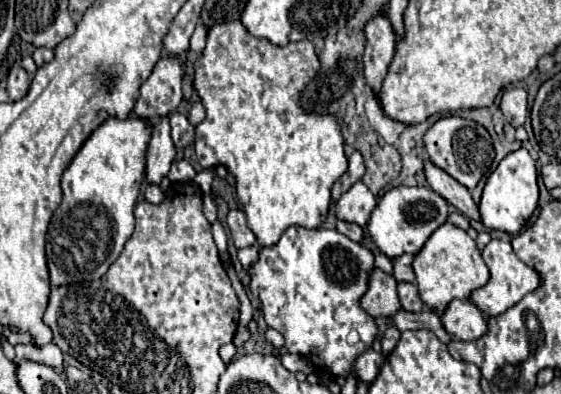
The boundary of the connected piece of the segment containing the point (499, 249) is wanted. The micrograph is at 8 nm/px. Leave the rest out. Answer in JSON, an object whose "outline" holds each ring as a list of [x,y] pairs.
{"outline":[[[491,240],[487,246],[485,246],[485,250],[483,250],[483,260],[485,260],[485,264],[489,266],[489,270],[491,270],[491,278],[489,278],[489,282],[481,288],[481,290],[475,290],[473,294],[471,294],[471,300],[473,300],[473,304],[481,310],[481,312],[485,312],[487,316],[499,316],[499,314],[503,314],[503,312],[507,312],[511,306],[515,306],[523,296],[527,296],[529,292],[535,292],[539,286],[541,286],[541,274],[535,270],[535,268],[531,268],[531,266],[527,266],[525,262],[521,262],[519,258],[517,258],[517,254],[513,252],[513,248],[511,248],[511,242],[503,242],[503,240]]]}

